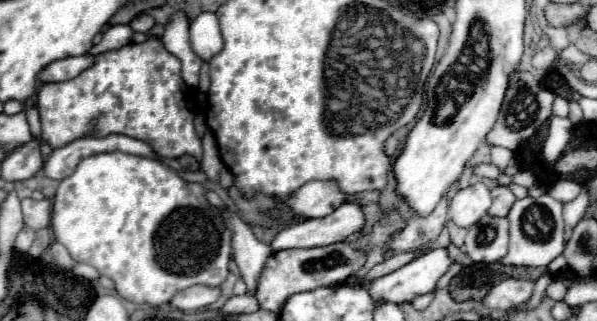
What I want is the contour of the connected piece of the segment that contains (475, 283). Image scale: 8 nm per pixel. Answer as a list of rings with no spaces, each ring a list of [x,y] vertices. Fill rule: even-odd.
[[[501,262],[495,264],[473,264],[463,268],[449,284],[449,294],[455,302],[465,300],[483,300],[491,286],[507,276],[523,278],[523,280],[537,280],[545,274],[547,268],[523,268],[523,266],[505,266]]]

